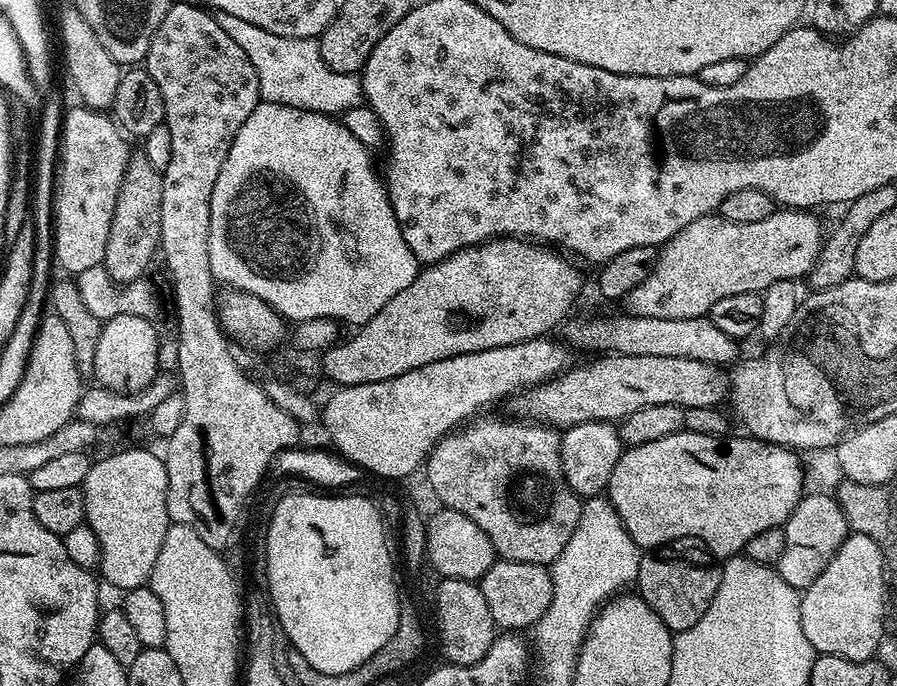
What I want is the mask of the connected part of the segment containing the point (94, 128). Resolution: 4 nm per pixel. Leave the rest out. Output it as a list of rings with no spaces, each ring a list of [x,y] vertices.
[[[75,107],[65,114],[64,130],[59,133],[58,175],[55,177],[54,260],[59,267],[61,264],[66,271],[72,272],[68,274],[78,274],[90,270],[90,266],[103,264],[116,199],[130,159],[129,141],[111,115],[95,108]]]

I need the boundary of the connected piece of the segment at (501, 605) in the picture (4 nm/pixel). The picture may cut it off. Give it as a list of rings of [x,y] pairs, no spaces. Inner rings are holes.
[[[498,558],[478,583],[482,590],[482,598],[486,598],[490,618],[494,618],[497,629],[508,634],[531,629],[532,625],[538,622],[538,618],[546,614],[546,606],[550,606],[550,598],[554,594],[551,571],[545,565],[530,562],[514,562]]]

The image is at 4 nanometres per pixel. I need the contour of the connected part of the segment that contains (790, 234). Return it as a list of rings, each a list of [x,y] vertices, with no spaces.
[[[774,210],[770,218],[762,222],[730,222],[719,214],[703,216],[698,222],[690,222],[674,238],[670,238],[659,249],[656,263],[650,274],[626,297],[627,311],[634,316],[646,318],[698,318],[707,316],[708,311],[722,298],[730,294],[763,293],[774,282],[793,282],[807,277],[808,272],[820,257],[826,239],[826,228],[812,210]]]

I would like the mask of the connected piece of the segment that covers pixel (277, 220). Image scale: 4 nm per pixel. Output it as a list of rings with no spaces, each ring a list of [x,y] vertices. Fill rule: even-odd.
[[[261,102],[254,114],[242,122],[242,130],[234,138],[234,146],[230,146],[230,154],[226,154],[226,162],[222,162],[222,170],[218,170],[218,182],[214,182],[214,194],[210,198],[210,270],[213,281],[217,285],[227,286],[229,289],[245,292],[254,298],[262,298],[284,317],[285,321],[301,322],[310,319],[330,319],[341,325],[352,324],[359,326],[364,324],[394,294],[399,294],[414,282],[414,278],[421,270],[421,263],[414,258],[410,246],[406,246],[406,238],[402,238],[402,230],[398,226],[398,218],[394,218],[392,203],[388,197],[388,189],[385,181],[376,173],[372,165],[373,153],[363,145],[341,123],[339,119],[331,115],[314,113],[310,110],[295,109],[294,106],[274,105]]]

